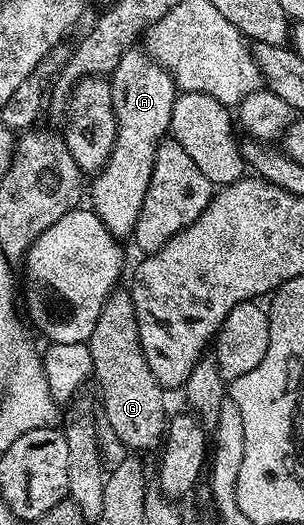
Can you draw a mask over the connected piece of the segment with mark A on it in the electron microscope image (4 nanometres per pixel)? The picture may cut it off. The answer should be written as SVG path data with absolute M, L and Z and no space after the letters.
M133 46L114 66L110 73L112 85L112 105L114 106L114 118L116 119L116 137L114 146L110 150L110 158L103 168L91 177L92 180L92 204L91 211L102 218L102 226L110 230L110 234L117 240L127 241L136 230L138 214L142 214L142 198L146 198L146 190L150 186L150 174L154 174L154 158L161 140L169 135L171 126L171 111L178 95L176 81L168 71L155 60L151 59L147 52Z

